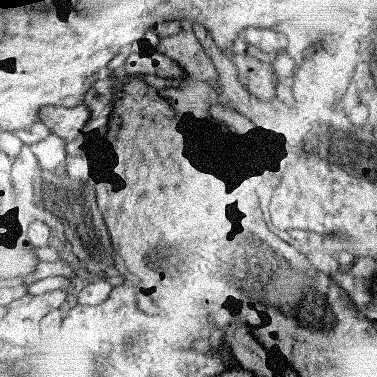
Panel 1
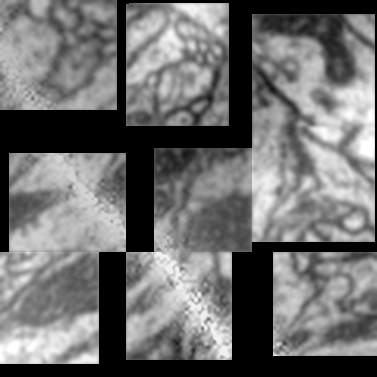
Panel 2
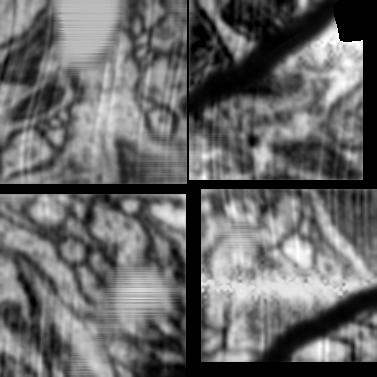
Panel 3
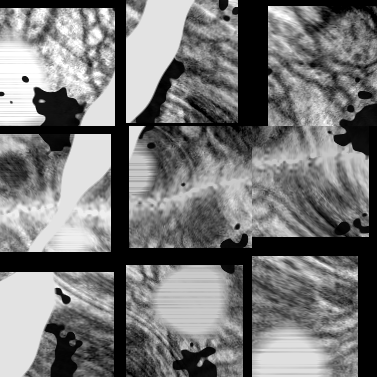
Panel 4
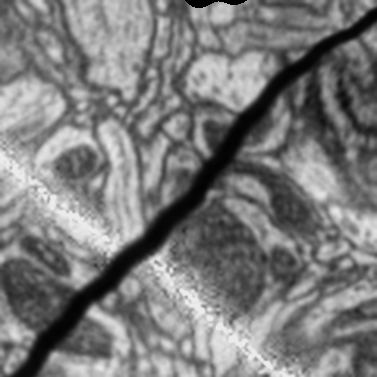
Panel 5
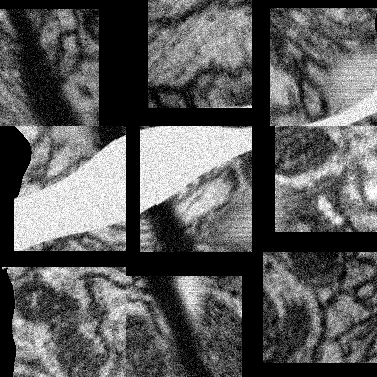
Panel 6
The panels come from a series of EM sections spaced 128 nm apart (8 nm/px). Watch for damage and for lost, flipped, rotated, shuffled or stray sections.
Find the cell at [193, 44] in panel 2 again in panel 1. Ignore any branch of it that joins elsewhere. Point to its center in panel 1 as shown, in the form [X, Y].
[187, 50]

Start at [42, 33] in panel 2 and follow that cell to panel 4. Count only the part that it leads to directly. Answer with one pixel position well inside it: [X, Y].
[351, 37]

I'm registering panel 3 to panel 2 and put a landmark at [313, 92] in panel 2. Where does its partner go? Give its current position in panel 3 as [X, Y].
[59, 87]

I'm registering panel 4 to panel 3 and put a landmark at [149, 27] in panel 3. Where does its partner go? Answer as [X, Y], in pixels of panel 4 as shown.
[98, 26]

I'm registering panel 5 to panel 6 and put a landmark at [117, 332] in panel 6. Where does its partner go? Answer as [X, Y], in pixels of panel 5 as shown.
[98, 311]

